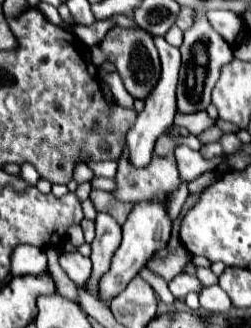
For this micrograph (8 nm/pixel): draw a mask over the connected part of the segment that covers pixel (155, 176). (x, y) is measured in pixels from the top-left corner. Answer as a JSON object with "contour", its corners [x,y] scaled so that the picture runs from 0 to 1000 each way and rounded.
{"contour":[[[649,412],[625,442],[618,442],[618,460],[610,460],[610,485],[594,497],[594,509],[578,515],[538,515],[514,503],[506,491],[506,460],[490,460],[482,485],[474,485],[474,515],[466,515],[466,582],[450,588],[474,613],[514,613],[514,619],[538,619],[538,613],[570,613],[570,607],[618,607],[618,601],[641,601],[641,595],[665,595],[681,582],[697,582],[713,570],[713,527],[697,515],[697,479],[689,479],[689,454],[705,442],[753,442],[769,457],[797,457],[809,436],[777,418],[777,412],[753,412],[753,418],[705,418],[705,424],[673,424],[665,412]]]}

